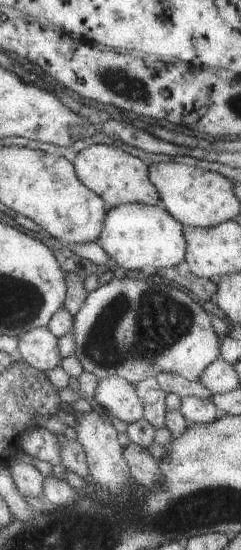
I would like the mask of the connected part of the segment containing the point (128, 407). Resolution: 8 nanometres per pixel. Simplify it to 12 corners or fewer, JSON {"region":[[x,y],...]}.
{"region":[[98,380],[93,397],[107,417],[142,418],[134,384]]}

